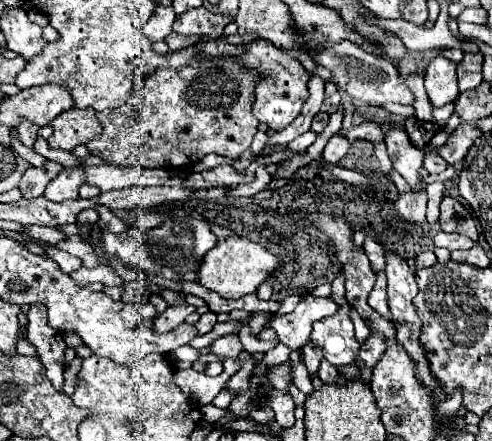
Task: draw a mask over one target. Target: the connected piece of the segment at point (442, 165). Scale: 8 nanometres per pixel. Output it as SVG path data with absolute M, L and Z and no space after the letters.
M425 154L425 170L429 172L429 174L441 174L449 164L441 158L441 156L431 156L431 154Z

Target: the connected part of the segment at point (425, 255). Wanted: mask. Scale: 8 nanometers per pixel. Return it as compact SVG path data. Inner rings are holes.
M431 250L429 252L421 252L417 258L415 258L415 266L413 266L413 272L421 270L421 268L427 268L427 266L433 266L437 263L437 258Z

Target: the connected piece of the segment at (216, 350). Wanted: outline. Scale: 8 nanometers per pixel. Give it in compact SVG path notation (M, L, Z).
M235 334L221 336L221 338L217 338L217 340L213 340L213 342L209 344L209 352L215 354L217 358L221 358L221 360L237 358L241 350L243 350L241 340L239 340L239 336L235 336Z

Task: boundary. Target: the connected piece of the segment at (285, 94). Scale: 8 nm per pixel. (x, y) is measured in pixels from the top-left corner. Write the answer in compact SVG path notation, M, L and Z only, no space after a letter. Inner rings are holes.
M258 39L245 44L243 54L239 54L239 62L247 70L257 70L257 82L255 82L255 104L253 114L259 122L267 124L271 130L279 132L287 124L291 124L301 108L303 102L309 96L309 78L311 74L289 54L281 52L277 46L273 46L269 40Z

